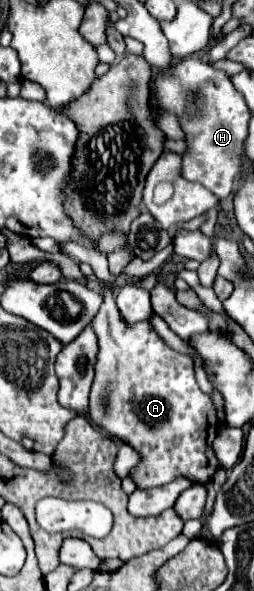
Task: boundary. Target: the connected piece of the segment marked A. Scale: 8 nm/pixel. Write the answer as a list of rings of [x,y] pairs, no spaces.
[[[105,290],[103,296],[103,306],[93,318],[99,354],[89,418],[103,432],[129,444],[139,454],[139,464],[129,472],[139,490],[169,484],[179,476],[189,478],[191,484],[211,482],[219,470],[219,460],[211,446],[219,420],[211,398],[197,386],[193,358],[167,346],[149,322],[129,326],[115,306],[113,292]]]

